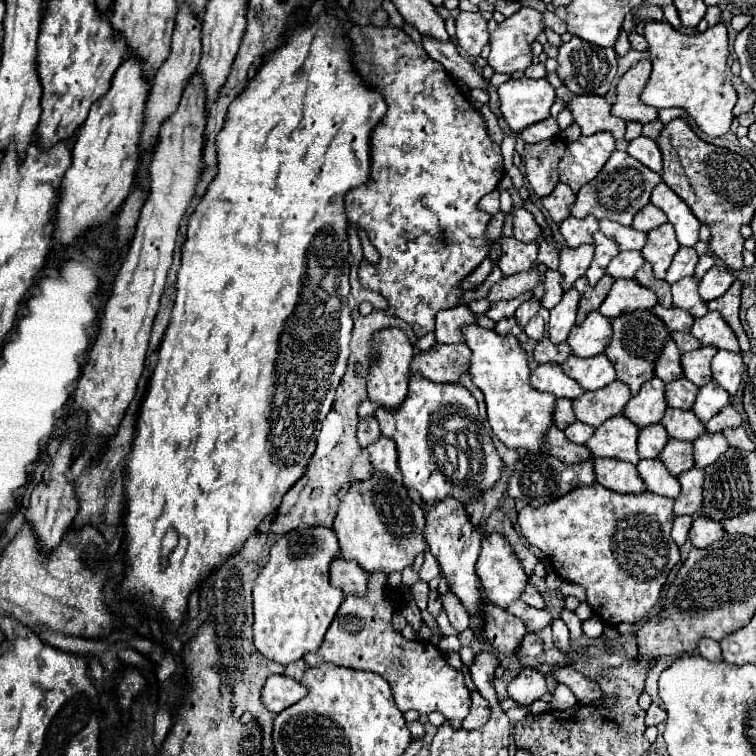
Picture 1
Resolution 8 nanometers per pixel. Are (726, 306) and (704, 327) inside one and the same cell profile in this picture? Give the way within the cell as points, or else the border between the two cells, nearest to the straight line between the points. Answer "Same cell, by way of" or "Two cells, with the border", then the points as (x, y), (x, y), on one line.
Two cells, with the border (709, 311), (718, 311), (726, 320), (730, 329), (738, 338), (741, 353)

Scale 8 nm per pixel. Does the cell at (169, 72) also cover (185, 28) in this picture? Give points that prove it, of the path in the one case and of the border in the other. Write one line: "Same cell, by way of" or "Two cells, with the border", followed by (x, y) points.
Same cell, by way of (177, 54)

